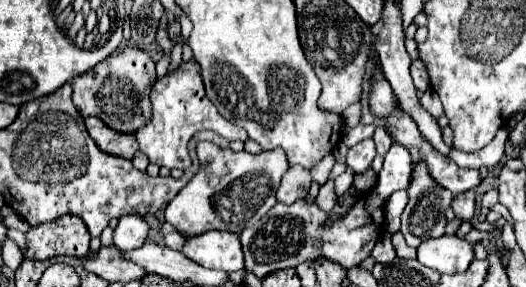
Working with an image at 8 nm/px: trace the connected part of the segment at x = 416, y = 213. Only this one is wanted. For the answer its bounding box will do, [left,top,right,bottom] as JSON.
[401,160,455,248]

